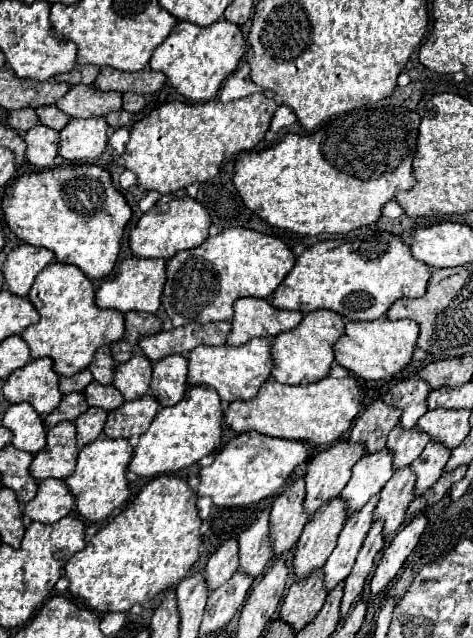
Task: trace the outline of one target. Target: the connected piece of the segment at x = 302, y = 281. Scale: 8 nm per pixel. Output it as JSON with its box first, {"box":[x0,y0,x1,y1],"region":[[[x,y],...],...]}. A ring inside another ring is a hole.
{"box":[271,228,431,320],"region":[[[371,228],[337,248],[331,248],[329,242],[307,248],[273,292],[271,304],[279,310],[299,310],[301,314],[325,308],[347,320],[377,320],[385,316],[395,300],[423,296],[429,276],[431,268],[419,264],[407,244],[389,232]]]}

